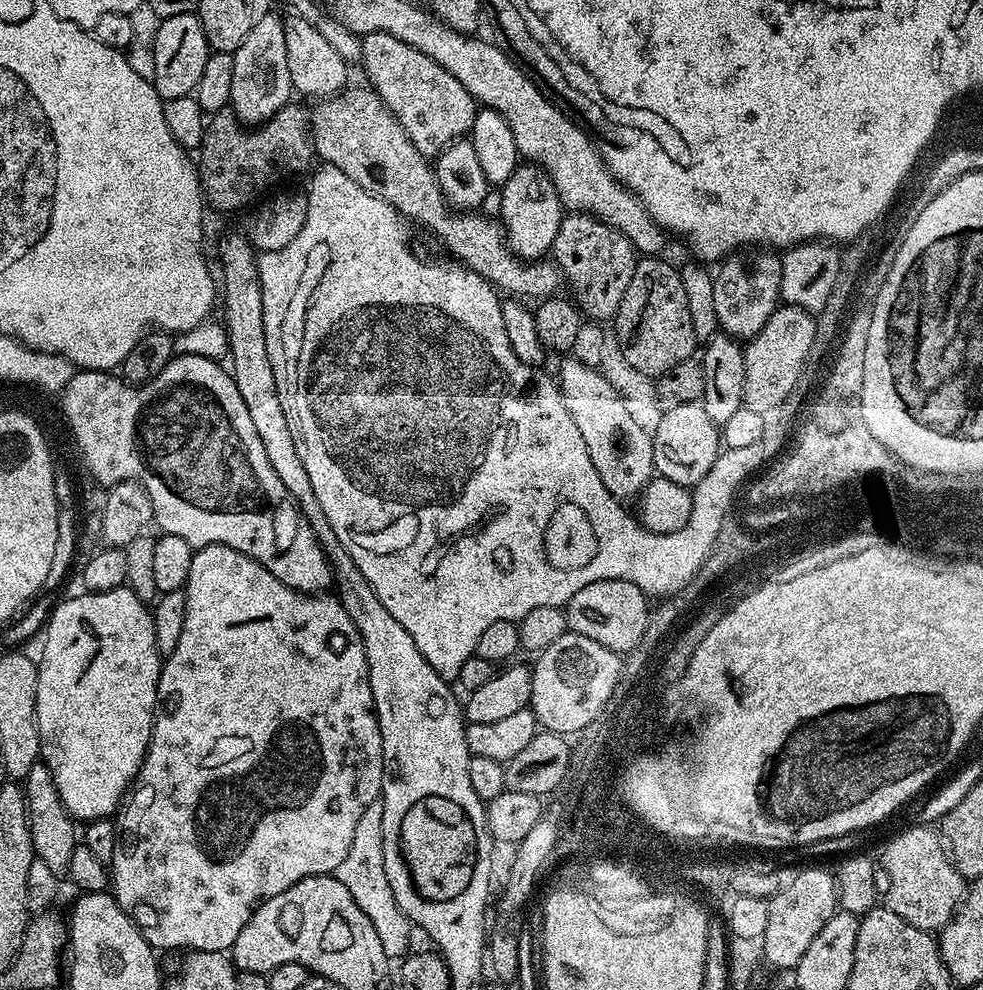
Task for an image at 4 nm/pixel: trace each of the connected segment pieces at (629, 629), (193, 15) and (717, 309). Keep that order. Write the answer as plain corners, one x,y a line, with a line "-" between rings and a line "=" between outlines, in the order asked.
603,580
594,582
590,586
582,586
582,590
578,590
578,594
574,594
574,598
570,598
563,609
569,632
577,632
586,638
594,638
594,642
602,642
602,646
606,646
612,652
625,654
638,646
638,642
646,631
650,600
641,588
634,586
634,582
=
196,12
177,14
155,25
156,37
152,40
152,72
150,79
160,99
191,96
197,91
210,55
208,39
202,30
202,22
=
764,246
737,250
721,259
712,277
714,314
718,314
719,331
747,342
766,326
770,314
781,303
782,266
780,256

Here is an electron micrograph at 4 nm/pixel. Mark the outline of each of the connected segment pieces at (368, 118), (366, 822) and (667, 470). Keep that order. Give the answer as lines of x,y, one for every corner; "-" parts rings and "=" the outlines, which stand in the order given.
345,87
337,96
325,99
310,116
312,129
312,143
317,157
320,156
325,165
342,170
346,178
354,178
358,186
362,186
368,192
373,192
379,200
387,202
391,208
396,209
401,216
409,221
417,220
424,227
440,236
449,250
457,256
463,267
469,268
474,274
478,274
483,280
488,281
493,288
512,298
547,298
555,296
561,291
562,273
559,267
551,259
541,258
534,261
521,260
514,255
508,246
504,230
500,220
491,220
480,215
476,210
454,210
436,181
436,173
433,165
425,156
417,150
414,142
406,138
406,130
394,118
391,110
380,100
379,94
371,87
364,88
=
375,800
366,806
362,818
358,818
358,826
354,826
354,838
350,841
350,850
346,850
346,858
338,862
334,873
336,880
350,890
350,898
358,902
358,910
370,918
378,939
382,942
382,950
386,950
389,958
403,958
409,955
412,944
414,925
407,914
394,902
394,894
390,890
390,882
386,882
386,858
384,857
384,839
382,838
382,802
=
703,403
683,404
667,409
664,417
651,429
654,469
659,475
678,482
689,490
702,482
722,453
722,432
706,414

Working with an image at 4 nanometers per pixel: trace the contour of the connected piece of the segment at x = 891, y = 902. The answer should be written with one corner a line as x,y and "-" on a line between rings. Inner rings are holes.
913,827
898,833
884,848
882,872
883,875
884,872
888,875
888,893
885,896
883,893
882,900
887,908
898,914
898,918
906,918
910,926
918,926
918,930
936,934
950,923
952,915
960,907
960,902
966,895
966,880
952,863
951,855
942,843
941,837
931,827

